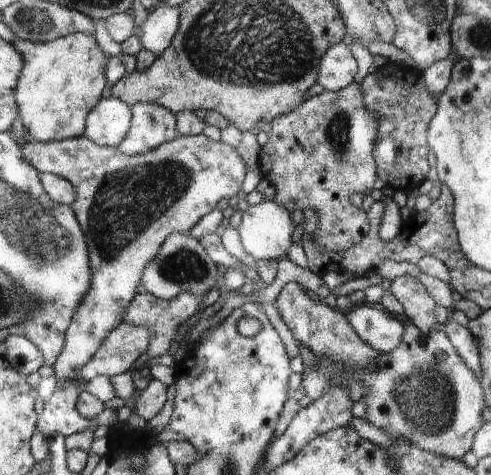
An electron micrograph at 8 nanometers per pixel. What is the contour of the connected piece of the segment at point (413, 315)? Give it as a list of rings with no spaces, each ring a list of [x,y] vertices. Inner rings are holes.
[[[400,276],[391,281],[390,293],[404,306],[408,319],[424,335],[439,327],[435,315],[436,303],[417,278]]]

